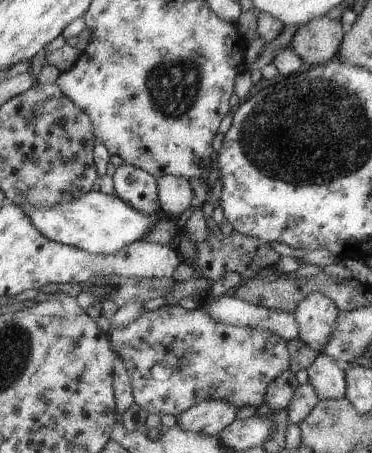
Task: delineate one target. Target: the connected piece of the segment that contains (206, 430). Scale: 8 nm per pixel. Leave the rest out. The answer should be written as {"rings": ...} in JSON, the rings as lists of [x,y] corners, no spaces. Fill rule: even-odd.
{"rings":[[[222,399],[198,401],[177,417],[177,424],[185,431],[218,436],[236,418],[238,408]]]}

